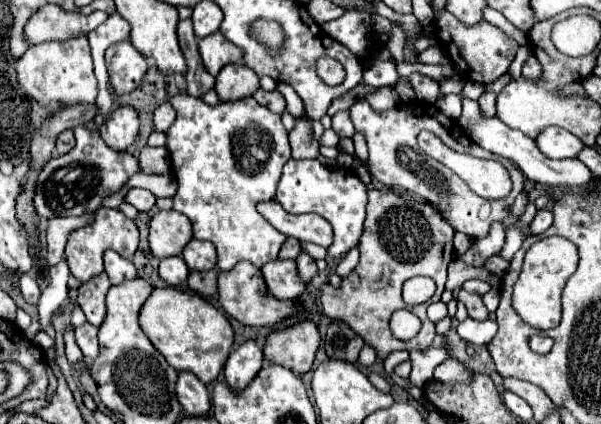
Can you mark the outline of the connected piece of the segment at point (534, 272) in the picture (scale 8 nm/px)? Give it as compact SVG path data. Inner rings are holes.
M551 236L535 242L527 254L519 274L519 280L513 288L513 310L525 320L531 328L547 330L555 328L561 322L561 292L569 276L577 268L577 248L565 238Z

